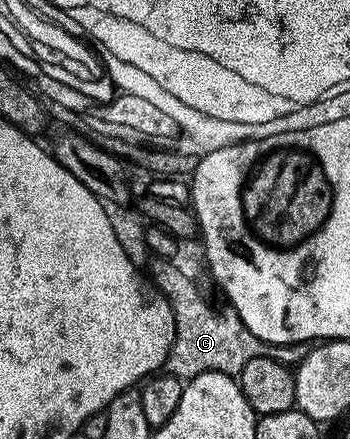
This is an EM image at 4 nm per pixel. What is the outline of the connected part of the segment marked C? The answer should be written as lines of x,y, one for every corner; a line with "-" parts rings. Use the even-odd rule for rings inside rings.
150,260
147,273
153,288
164,295
175,315
175,339
169,352
167,369
172,376
181,378
182,382
188,383
204,373
240,375
243,367
247,367
247,363
251,363
251,359
256,357
270,357
284,365
296,367
309,354
310,346
306,342
300,341
294,345
268,345
266,341
260,341
241,322
240,317
220,317
208,305
210,302
207,298
196,289
192,279
183,275
183,272
173,265
172,260

